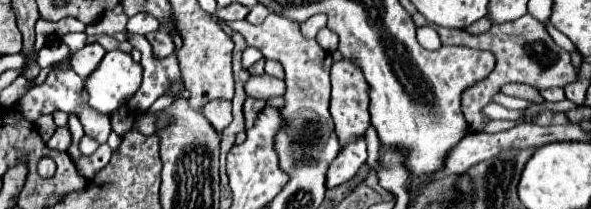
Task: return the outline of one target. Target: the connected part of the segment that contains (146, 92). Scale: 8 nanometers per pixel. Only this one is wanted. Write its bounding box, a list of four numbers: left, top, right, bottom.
[128,33,180,113]

